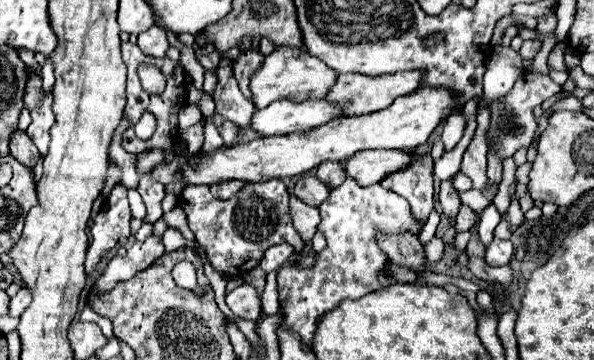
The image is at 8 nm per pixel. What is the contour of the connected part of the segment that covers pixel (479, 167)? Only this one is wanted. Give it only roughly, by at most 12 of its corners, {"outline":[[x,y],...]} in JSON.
{"outline":[[489,107],[477,111],[477,131],[461,171],[475,189],[487,185]]}

